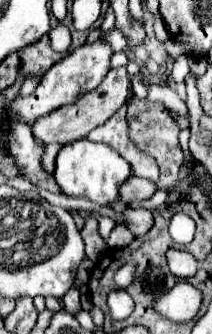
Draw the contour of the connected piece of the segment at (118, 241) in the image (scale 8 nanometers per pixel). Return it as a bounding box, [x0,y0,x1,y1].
[108,226,134,248]

